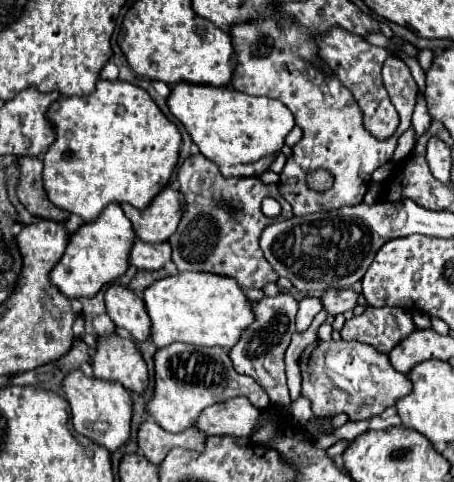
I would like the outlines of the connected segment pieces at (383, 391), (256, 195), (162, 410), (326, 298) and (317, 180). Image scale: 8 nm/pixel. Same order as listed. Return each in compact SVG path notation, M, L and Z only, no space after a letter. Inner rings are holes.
M312 342L298 358L302 374L302 396L312 402L314 416L330 418L346 414L350 420L368 420L382 414L388 406L396 404L400 396L412 390L406 374L392 368L386 354L362 342Z
M202 154L190 156L178 168L180 192L186 198L182 220L176 232L168 238L172 246L172 262L180 272L210 272L218 276L234 278L244 290L262 288L268 282L276 282L276 272L268 268L262 248L258 244L262 230L280 220L292 216L290 204L280 196L276 184L262 184L260 178L224 178L216 164L206 160ZM270 196L282 204L278 218L266 218L262 214L262 200ZM240 202L240 212L238 212ZM240 218L240 222L236 222Z
M170 344L168 348L158 348L154 354L154 396L146 402L146 412L152 416L152 420L162 426L168 432L182 432L190 426L194 426L198 414L206 408L212 406L216 402L224 402L228 398L234 396L246 396L256 408L266 410L270 406L270 398L264 392L264 388L260 388L260 384L256 380L252 380L250 376L242 376L232 368L232 362L228 358L228 352L224 348L196 348L192 344Z
M328 290L320 296L322 310L326 310L330 316L342 314L346 310L354 310L356 300L358 300L358 294L354 290Z
M324 170L312 172L312 190L324 192L330 186L332 186L332 174L330 172L324 172Z

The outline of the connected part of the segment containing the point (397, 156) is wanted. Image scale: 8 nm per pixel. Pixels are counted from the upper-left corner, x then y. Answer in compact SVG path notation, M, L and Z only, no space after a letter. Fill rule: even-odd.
M410 126L410 128L400 136L398 146L396 146L396 152L394 152L394 156L392 156L392 162L400 162L402 158L406 158L406 156L412 152L414 142L416 142L416 134L414 134L414 128Z

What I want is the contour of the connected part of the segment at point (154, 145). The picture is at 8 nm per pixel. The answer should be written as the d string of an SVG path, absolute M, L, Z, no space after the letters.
M98 80L90 96L60 96L48 108L46 118L56 132L56 140L50 144L44 156L44 188L48 200L72 214L78 214L84 222L96 220L110 202L128 202L134 208L146 208L152 198L168 184L178 162L178 150L182 144L178 128L160 112L146 90L130 82Z

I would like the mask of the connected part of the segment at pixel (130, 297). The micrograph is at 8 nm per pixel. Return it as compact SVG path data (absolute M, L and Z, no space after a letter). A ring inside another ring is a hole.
M114 284L106 290L106 314L134 340L150 338L148 312L142 298L138 298L130 288Z

